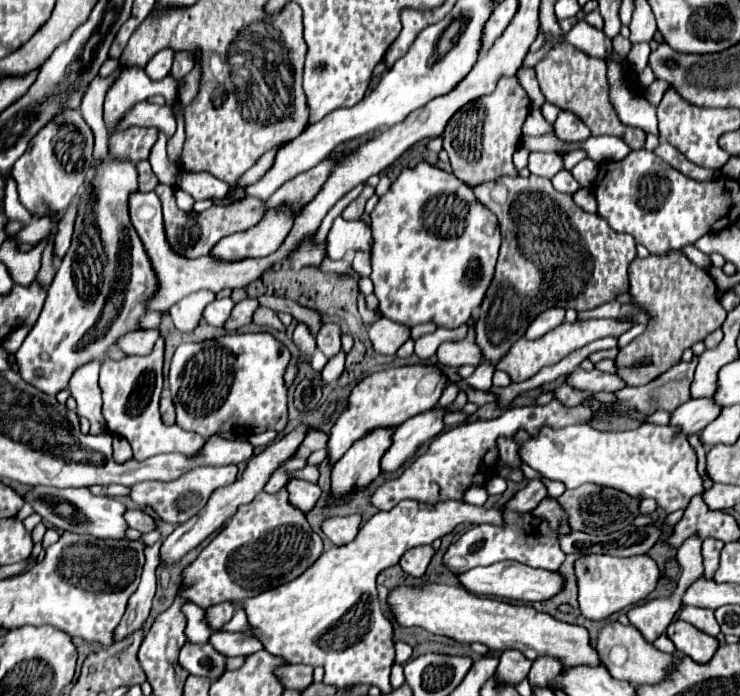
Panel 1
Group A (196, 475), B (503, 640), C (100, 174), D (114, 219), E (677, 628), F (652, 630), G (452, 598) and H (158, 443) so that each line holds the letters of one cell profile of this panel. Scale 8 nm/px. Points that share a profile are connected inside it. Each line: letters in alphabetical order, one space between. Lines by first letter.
A
B G
C D
E
F
H

